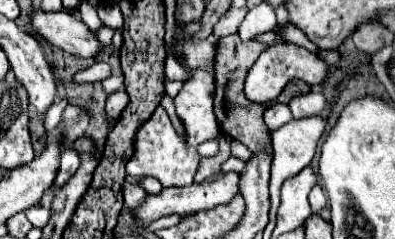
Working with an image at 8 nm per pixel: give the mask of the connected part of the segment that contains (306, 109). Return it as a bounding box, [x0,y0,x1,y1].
[291,94,327,118]

